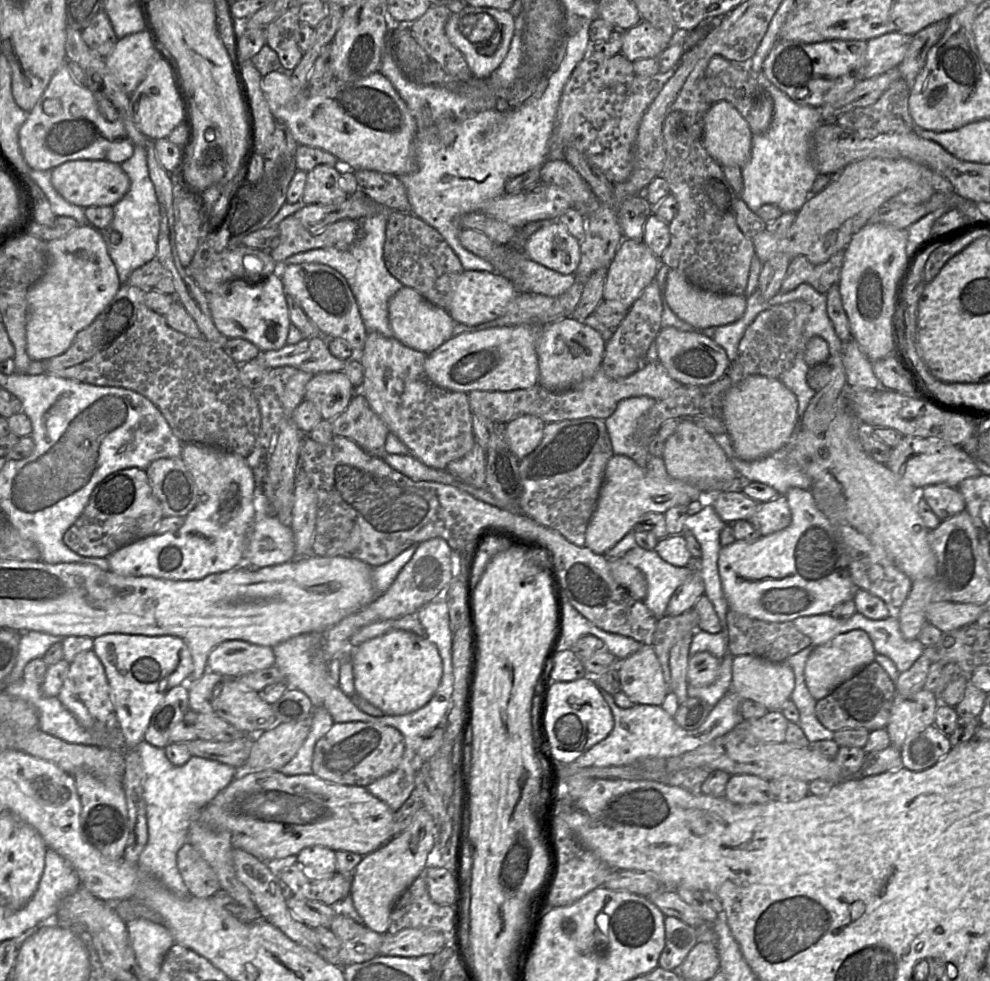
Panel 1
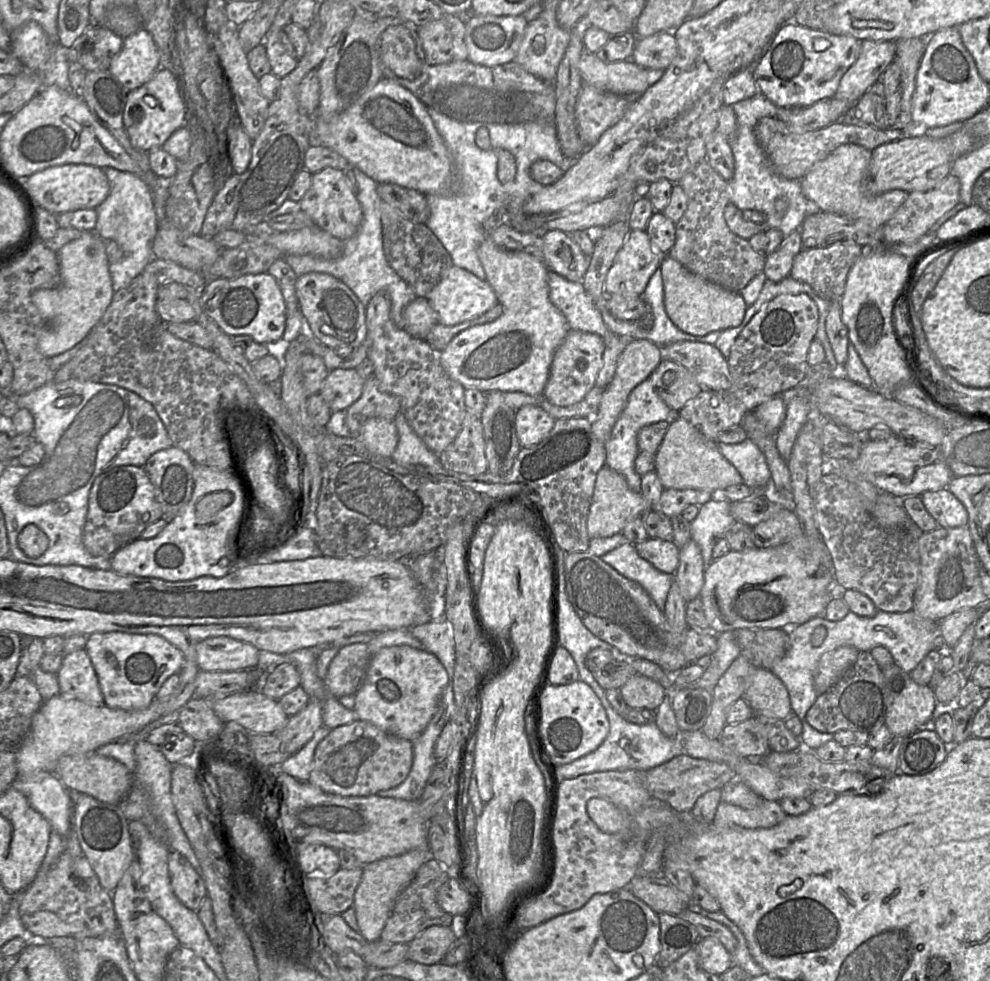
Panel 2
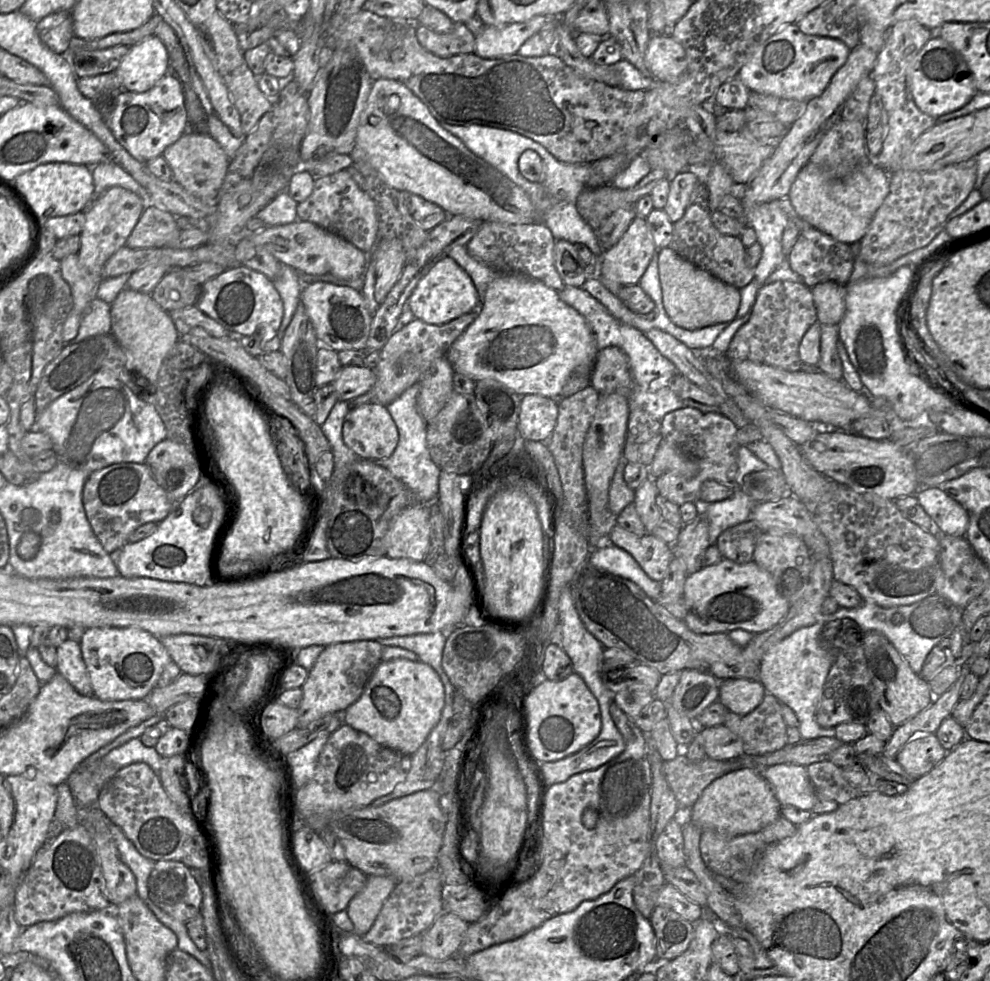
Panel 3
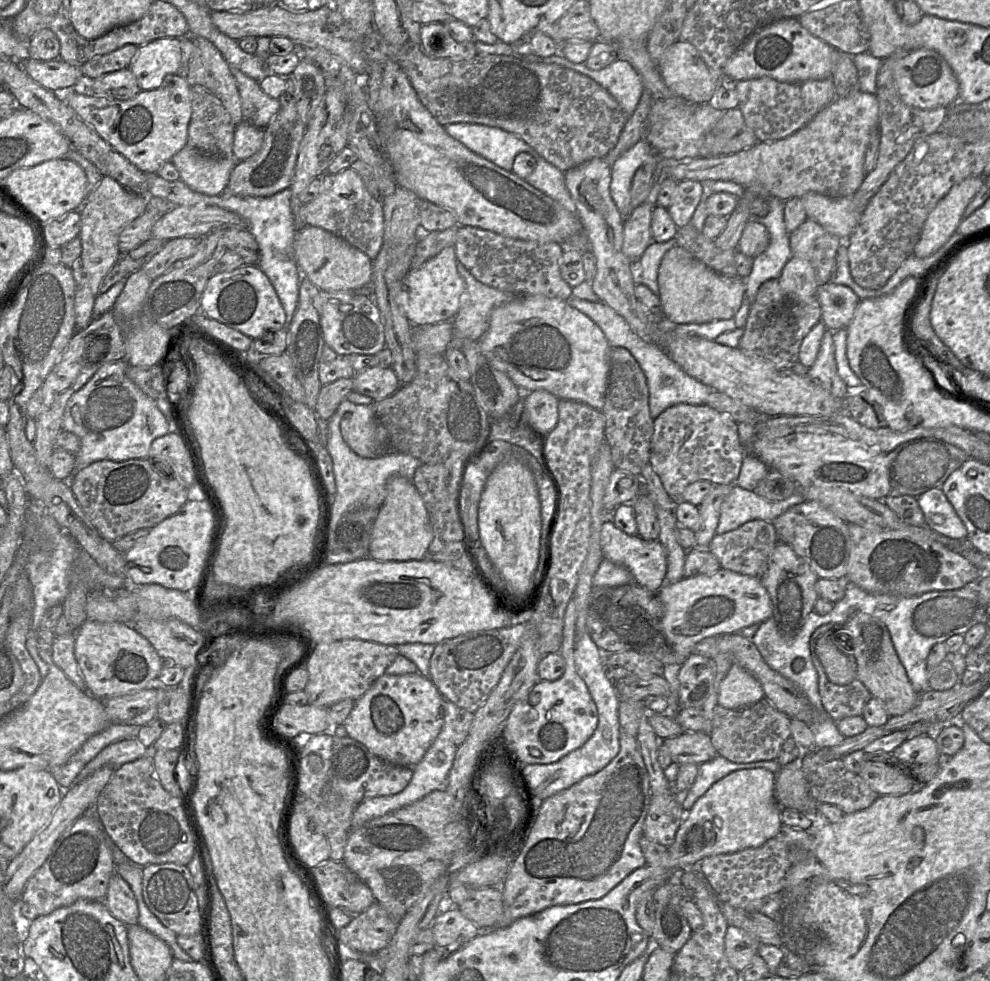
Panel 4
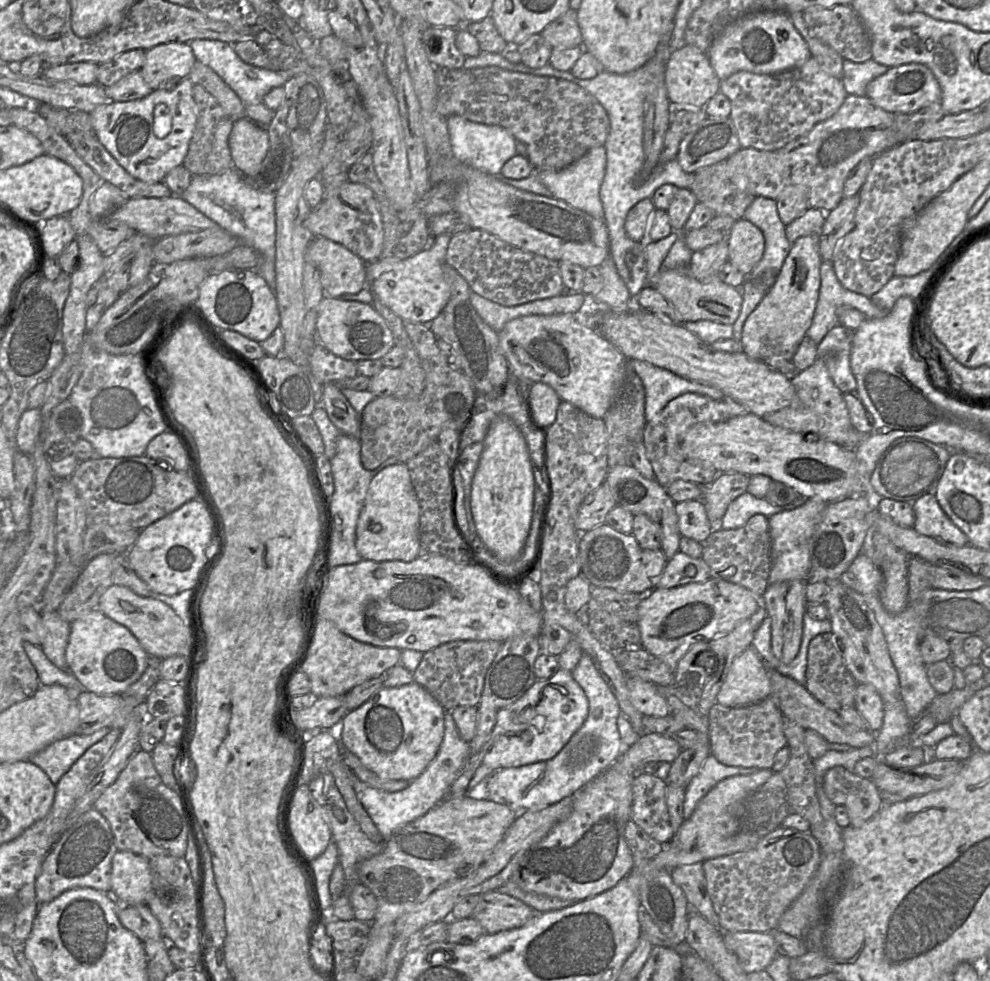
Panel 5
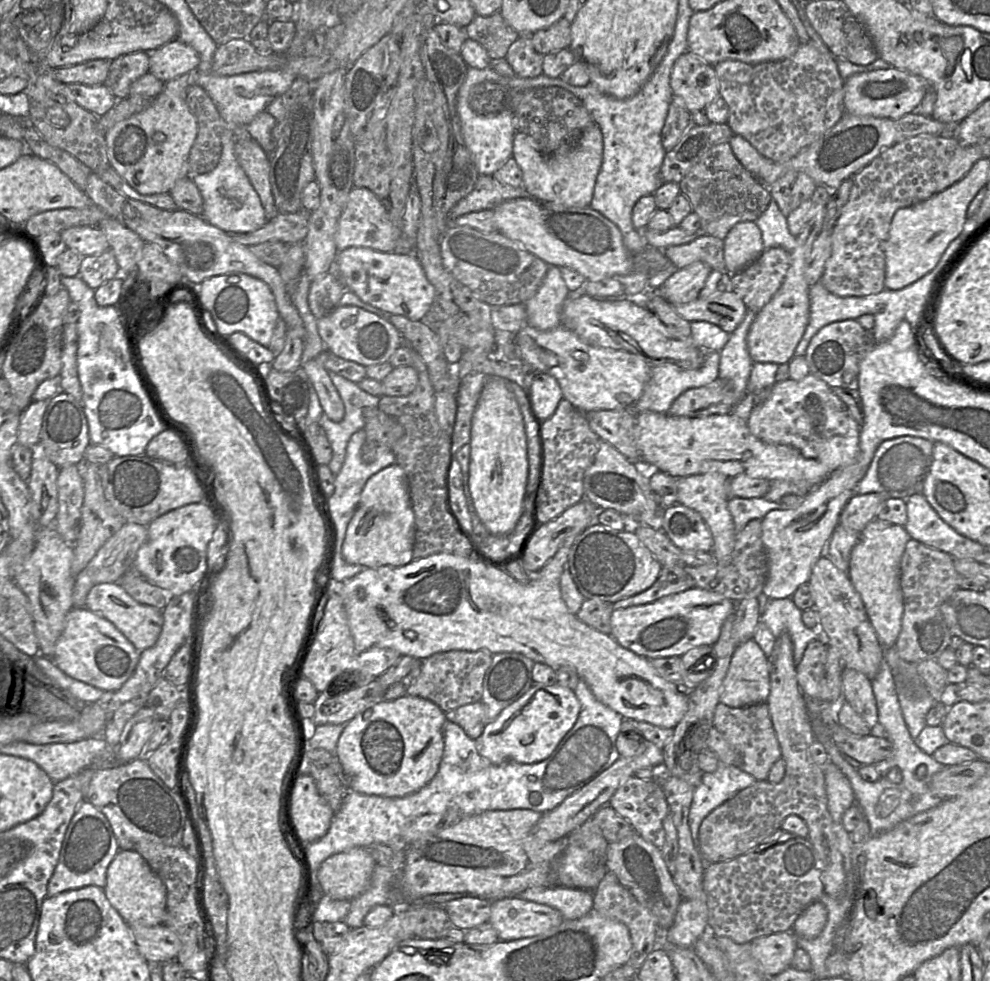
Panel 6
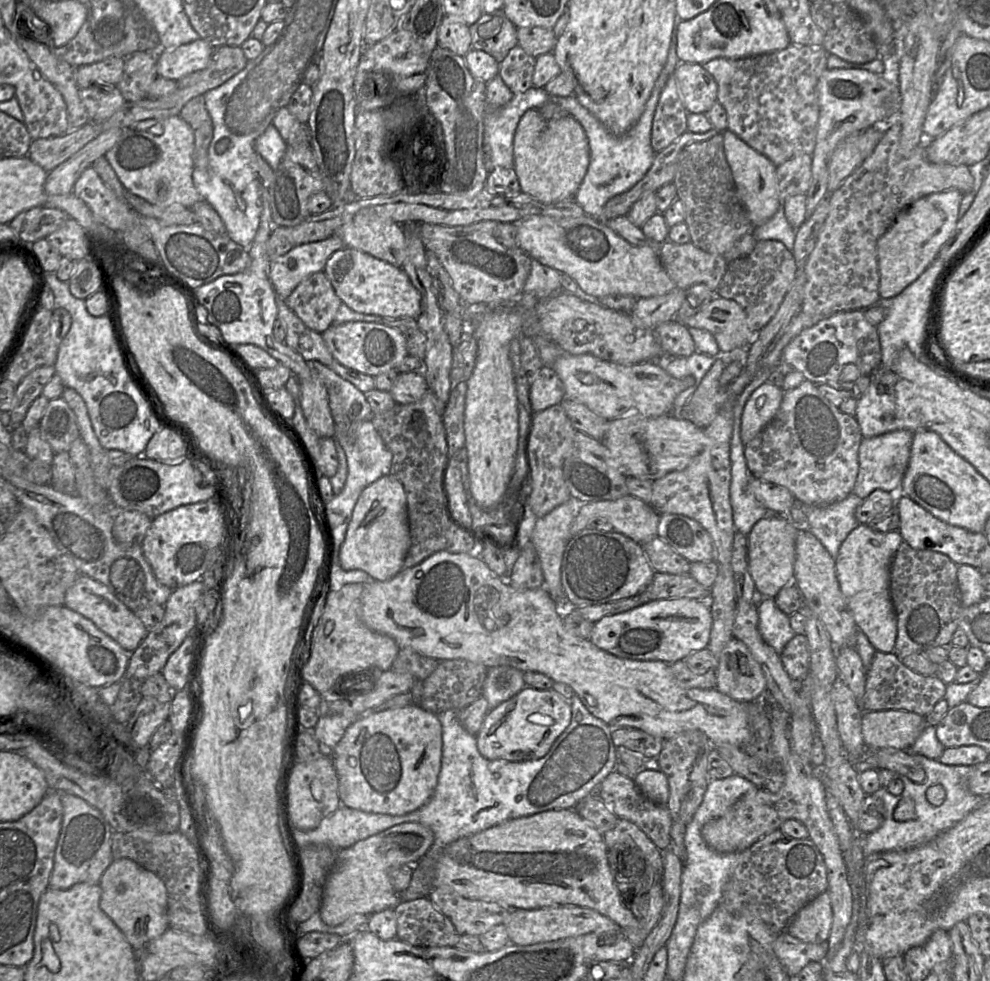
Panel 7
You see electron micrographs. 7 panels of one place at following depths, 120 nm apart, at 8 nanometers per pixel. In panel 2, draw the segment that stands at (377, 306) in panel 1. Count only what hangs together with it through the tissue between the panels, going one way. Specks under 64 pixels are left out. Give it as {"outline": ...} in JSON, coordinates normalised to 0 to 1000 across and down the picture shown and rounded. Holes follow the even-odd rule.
{"outline":[[[356,170],[362,187],[361,204],[366,213],[366,226],[359,240],[346,247],[345,260],[329,265],[316,260],[287,260],[285,263],[300,282],[313,277],[332,279],[346,287],[370,313],[375,304],[384,297],[392,299],[395,306],[395,324],[398,330],[408,335],[408,316],[421,302],[416,294],[395,273],[387,256],[385,230],[385,202],[381,198],[381,186],[360,170]]]}

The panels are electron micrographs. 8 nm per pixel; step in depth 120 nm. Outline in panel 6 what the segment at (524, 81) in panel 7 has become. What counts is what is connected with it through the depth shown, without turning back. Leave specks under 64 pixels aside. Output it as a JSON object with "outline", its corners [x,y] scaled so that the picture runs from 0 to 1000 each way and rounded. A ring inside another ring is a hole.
{"outline":[[[525,37],[513,50],[510,60],[520,77],[539,80],[547,75],[549,56],[543,54],[535,37]]]}

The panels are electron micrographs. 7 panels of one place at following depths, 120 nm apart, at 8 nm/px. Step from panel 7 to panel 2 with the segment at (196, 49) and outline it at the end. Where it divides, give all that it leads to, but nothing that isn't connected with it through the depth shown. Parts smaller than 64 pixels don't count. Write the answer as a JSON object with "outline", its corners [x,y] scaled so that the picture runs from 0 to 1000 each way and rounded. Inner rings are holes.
{"outline":[[[145,28],[125,39],[121,54],[113,62],[110,72],[129,92],[141,90],[162,69],[162,53],[153,34]]]}

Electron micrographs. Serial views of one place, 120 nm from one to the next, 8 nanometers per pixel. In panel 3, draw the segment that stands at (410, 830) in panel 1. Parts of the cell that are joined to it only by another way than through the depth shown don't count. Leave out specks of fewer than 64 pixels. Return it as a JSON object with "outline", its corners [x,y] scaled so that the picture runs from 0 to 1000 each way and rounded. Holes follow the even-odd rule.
{"outline":[[[372,893],[369,904],[358,913],[349,926],[359,952],[367,954],[374,948],[400,901],[401,897],[394,893]]]}

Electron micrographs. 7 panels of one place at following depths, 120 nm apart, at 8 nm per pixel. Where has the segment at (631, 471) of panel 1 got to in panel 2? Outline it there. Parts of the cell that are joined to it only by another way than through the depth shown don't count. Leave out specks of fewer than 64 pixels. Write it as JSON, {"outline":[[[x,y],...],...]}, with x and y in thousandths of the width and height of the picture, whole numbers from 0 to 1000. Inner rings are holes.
{"outline":[[[610,474],[603,483],[600,502],[593,528],[593,543],[596,548],[610,548],[627,543],[631,535],[657,520],[646,502],[639,501],[631,487]]]}

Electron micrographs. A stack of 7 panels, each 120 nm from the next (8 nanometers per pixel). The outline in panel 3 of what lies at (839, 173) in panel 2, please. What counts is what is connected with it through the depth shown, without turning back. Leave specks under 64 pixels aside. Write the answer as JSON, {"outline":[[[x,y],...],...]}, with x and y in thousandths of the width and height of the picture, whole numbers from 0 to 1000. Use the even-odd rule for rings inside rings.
{"outline":[[[879,160],[879,164],[870,167],[862,176],[853,181],[842,181],[827,169],[816,165],[806,176],[797,195],[796,202],[805,218],[826,235],[852,248],[869,247],[875,239],[880,225],[892,208],[899,195],[899,179]]]}

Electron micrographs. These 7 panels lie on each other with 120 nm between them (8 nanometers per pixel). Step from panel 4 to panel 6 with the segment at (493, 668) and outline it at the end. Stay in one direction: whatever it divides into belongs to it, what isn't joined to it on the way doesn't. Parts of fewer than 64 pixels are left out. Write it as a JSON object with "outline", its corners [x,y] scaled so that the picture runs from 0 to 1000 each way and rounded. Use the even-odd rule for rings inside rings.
{"outline":[[[494,664],[440,666],[425,674],[425,686],[417,696],[413,697],[410,707],[434,714],[449,727],[484,716],[487,713],[489,691],[497,670]]]}

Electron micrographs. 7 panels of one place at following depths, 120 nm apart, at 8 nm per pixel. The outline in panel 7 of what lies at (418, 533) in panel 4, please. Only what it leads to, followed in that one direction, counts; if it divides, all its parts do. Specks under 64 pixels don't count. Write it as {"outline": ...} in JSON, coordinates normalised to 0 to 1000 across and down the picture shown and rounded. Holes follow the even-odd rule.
{"outline":[[[397,484],[387,485],[371,495],[361,510],[343,560],[343,576],[348,582],[365,581],[377,591],[389,593],[407,581],[414,557],[415,545],[408,496]]]}

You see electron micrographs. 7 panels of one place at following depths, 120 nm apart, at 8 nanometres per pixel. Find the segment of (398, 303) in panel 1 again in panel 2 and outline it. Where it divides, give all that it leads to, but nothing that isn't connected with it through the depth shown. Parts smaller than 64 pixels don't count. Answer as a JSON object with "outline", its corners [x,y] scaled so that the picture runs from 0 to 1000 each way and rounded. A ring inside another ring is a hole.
{"outline":[[[420,303],[408,316],[408,336],[416,344],[429,347],[434,336],[442,330],[442,322],[430,304]]]}

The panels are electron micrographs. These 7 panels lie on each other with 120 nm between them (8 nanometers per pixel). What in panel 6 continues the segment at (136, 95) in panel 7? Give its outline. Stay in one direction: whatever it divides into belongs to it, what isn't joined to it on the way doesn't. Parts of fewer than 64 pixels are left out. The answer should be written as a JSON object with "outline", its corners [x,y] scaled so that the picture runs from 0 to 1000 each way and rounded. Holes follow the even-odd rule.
{"outline":[[[136,53],[114,61],[105,87],[118,101],[129,100],[132,86],[151,73],[151,59],[148,53]]]}

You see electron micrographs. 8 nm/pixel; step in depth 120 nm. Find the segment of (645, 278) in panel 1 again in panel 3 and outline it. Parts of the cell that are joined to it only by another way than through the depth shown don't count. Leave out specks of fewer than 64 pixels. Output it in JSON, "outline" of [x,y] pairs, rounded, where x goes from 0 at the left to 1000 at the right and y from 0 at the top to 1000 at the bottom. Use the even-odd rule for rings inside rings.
{"outline":[[[642,220],[624,248],[608,257],[606,282],[626,292],[644,290],[663,255],[653,222]]]}

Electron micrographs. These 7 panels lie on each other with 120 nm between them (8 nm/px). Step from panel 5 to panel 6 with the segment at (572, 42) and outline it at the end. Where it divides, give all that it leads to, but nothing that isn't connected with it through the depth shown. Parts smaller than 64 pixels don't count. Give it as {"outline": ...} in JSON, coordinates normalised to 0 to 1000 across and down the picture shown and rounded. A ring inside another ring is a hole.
{"outline":[[[570,17],[535,36],[540,51],[552,56],[575,49],[577,45],[577,23]]]}

